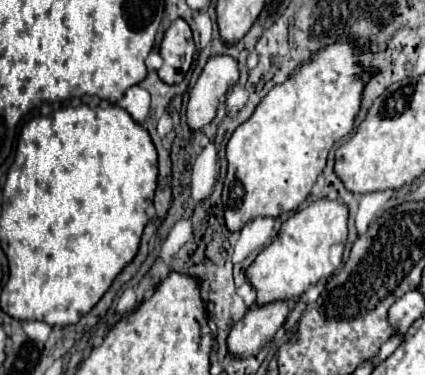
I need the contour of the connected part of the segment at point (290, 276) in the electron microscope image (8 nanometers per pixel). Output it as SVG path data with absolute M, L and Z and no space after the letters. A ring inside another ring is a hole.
M318 199L308 207L288 217L276 239L260 251L254 263L246 269L248 281L256 287L256 303L286 299L296 301L310 285L322 277L330 277L340 265L344 245L348 241L348 207L340 201Z

